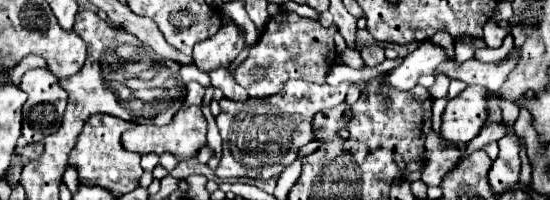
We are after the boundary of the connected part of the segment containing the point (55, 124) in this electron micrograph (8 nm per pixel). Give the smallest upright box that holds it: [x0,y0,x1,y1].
[18,68,66,142]

